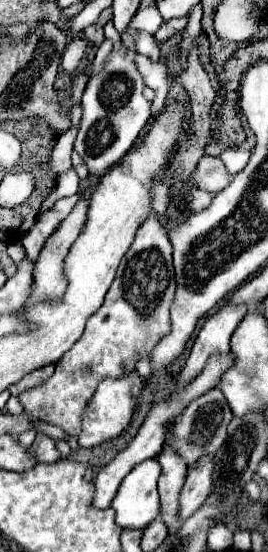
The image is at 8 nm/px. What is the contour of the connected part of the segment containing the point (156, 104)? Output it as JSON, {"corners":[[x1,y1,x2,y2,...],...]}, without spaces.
{"corners":[[138,52,132,58,138,64,138,72,142,74,146,86,150,86,156,92,156,98,152,100,152,108,150,108,150,120,154,120,166,106,166,96,168,96,172,78,168,74,168,68,162,62,154,64,148,56,142,56]]}

